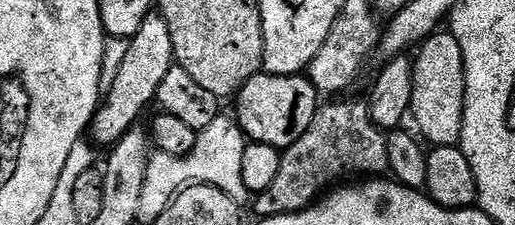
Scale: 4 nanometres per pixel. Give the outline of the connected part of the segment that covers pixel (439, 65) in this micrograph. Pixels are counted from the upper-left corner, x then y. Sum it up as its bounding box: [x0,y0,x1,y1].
[410,32,466,147]

